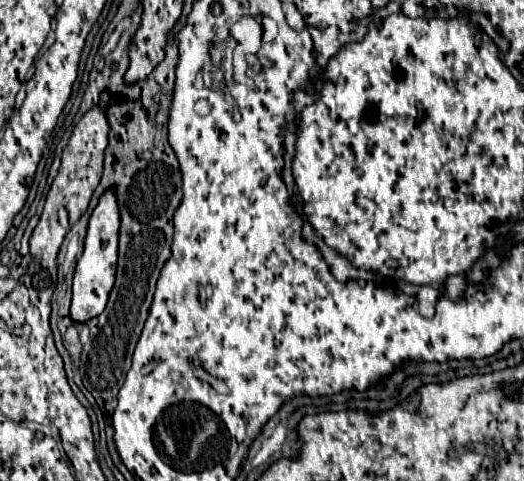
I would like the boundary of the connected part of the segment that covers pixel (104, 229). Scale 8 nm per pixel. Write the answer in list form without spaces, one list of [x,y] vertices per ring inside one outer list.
[[[110,187],[104,191],[100,197],[90,223],[88,223],[88,235],[86,235],[86,245],[84,253],[76,263],[76,273],[74,273],[74,287],[72,287],[72,307],[70,307],[70,317],[76,323],[86,323],[88,319],[100,315],[106,307],[108,295],[114,287],[116,281],[116,261],[118,261],[118,237],[120,237],[120,213],[118,213],[118,199],[116,199],[116,189]]]

